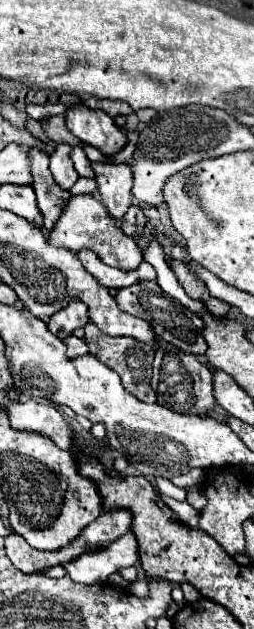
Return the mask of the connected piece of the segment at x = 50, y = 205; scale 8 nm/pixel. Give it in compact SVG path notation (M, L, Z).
M37 148L29 150L29 160L31 160L31 172L33 172L33 188L37 194L37 204L39 210L43 212L43 226L47 230L53 228L57 216L63 212L63 200L69 200L71 194L63 192L53 180L51 172L47 168L49 156Z

